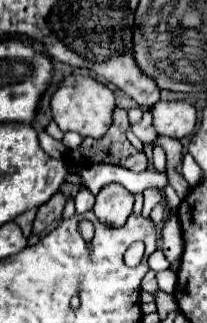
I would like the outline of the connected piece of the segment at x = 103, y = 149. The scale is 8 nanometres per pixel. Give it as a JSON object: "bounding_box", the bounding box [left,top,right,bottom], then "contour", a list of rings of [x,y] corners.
{"bounding_box":[66,107,148,173],"contour":[[[116,107],[112,115],[112,127],[104,137],[92,139],[84,137],[78,149],[68,149],[66,159],[74,163],[106,163],[116,167],[126,167],[134,173],[142,173],[148,169],[148,155],[138,151],[128,139],[126,131],[130,129],[130,121],[126,109]]]}

